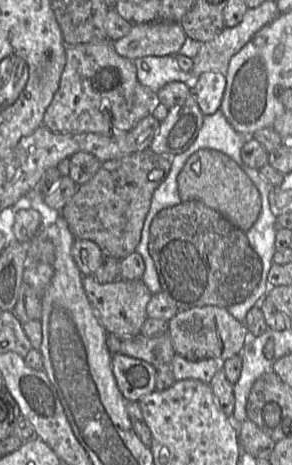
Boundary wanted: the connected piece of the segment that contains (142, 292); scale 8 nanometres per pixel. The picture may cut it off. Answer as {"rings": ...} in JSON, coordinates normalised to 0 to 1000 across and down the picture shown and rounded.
{"rings":[[[305,591],[284,594],[281,611],[308,654],[370,716],[411,723],[466,723],[483,716],[486,701],[507,684],[500,660],[521,639],[486,600],[411,598],[380,609],[346,611],[325,594]]]}

